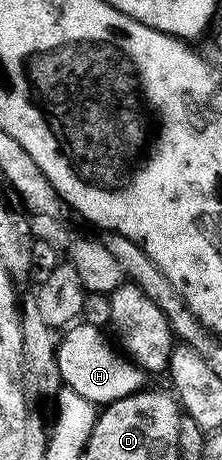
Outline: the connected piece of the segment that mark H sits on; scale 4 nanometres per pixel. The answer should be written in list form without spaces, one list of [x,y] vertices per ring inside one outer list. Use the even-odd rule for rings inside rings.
[[[86,322],[76,323],[64,333],[57,352],[62,383],[96,406],[106,406],[144,389],[147,374],[105,336],[106,331]]]

